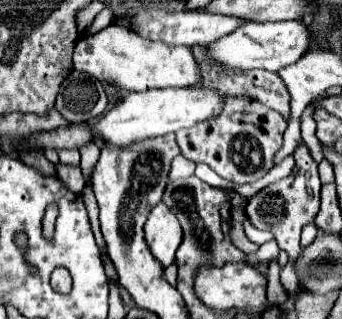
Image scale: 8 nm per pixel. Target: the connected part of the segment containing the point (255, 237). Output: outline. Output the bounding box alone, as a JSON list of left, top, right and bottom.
[245,219,273,245]

